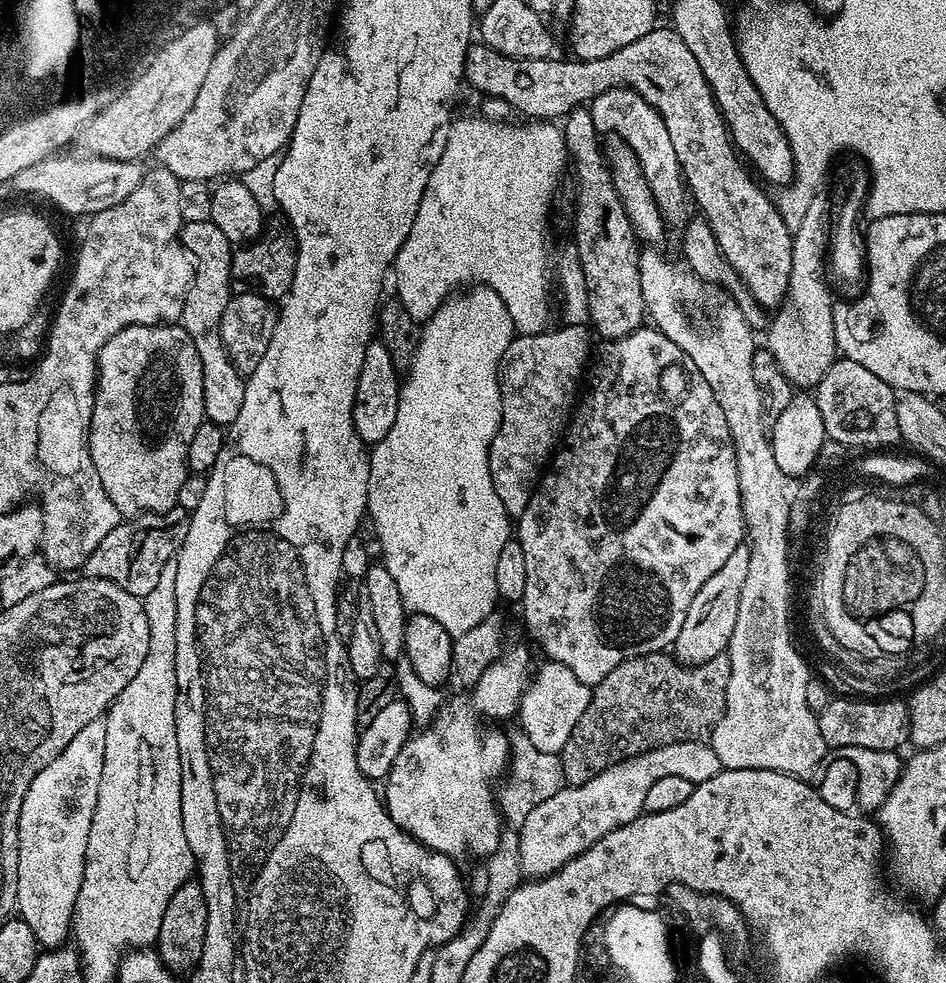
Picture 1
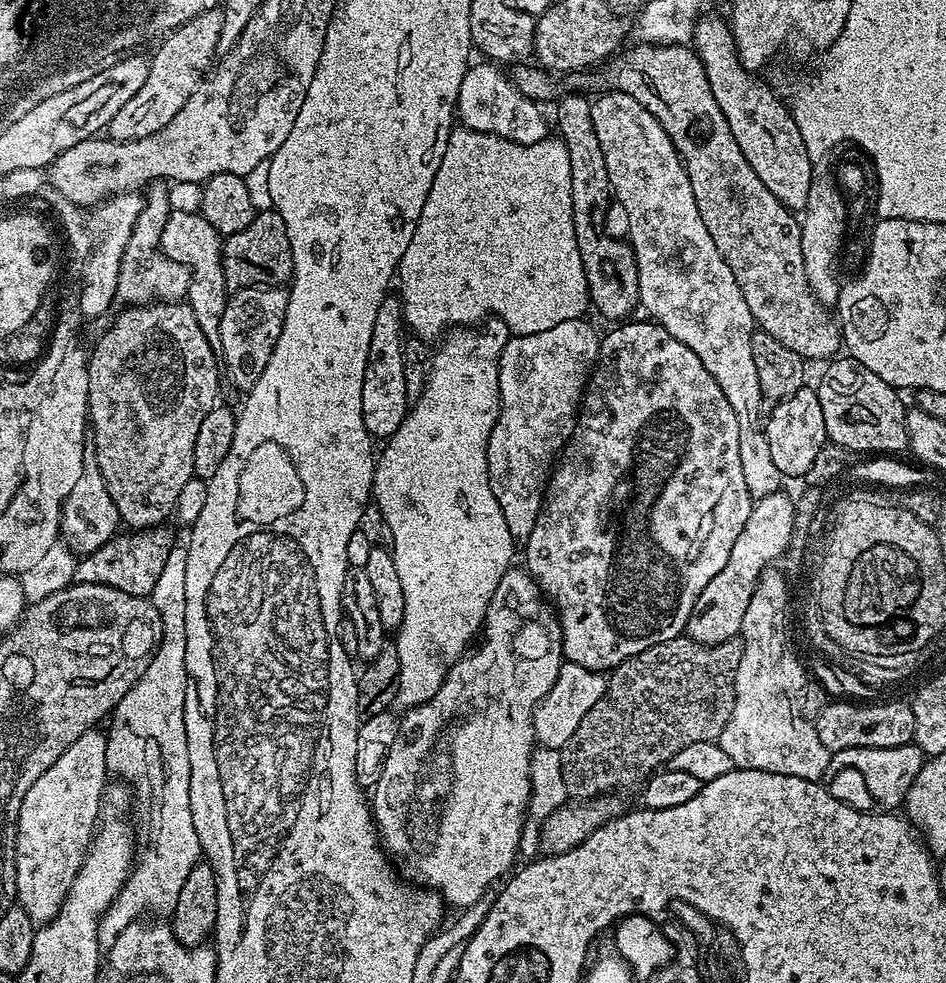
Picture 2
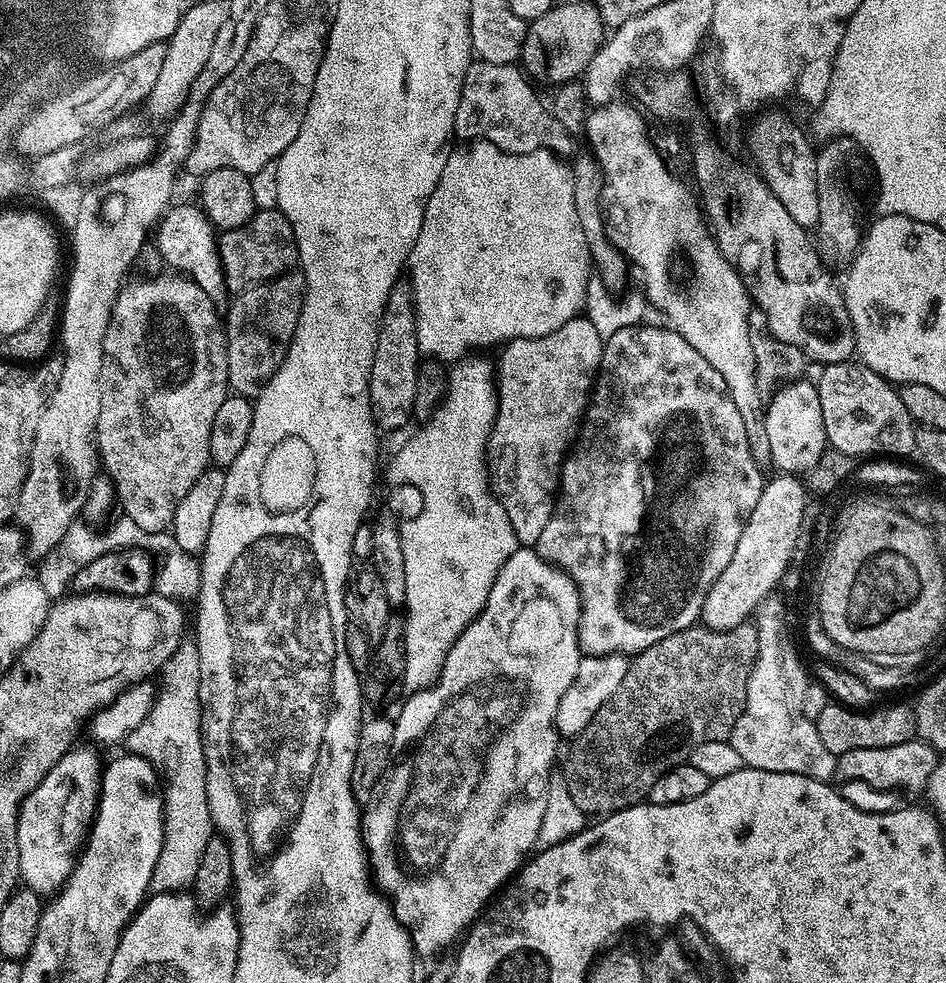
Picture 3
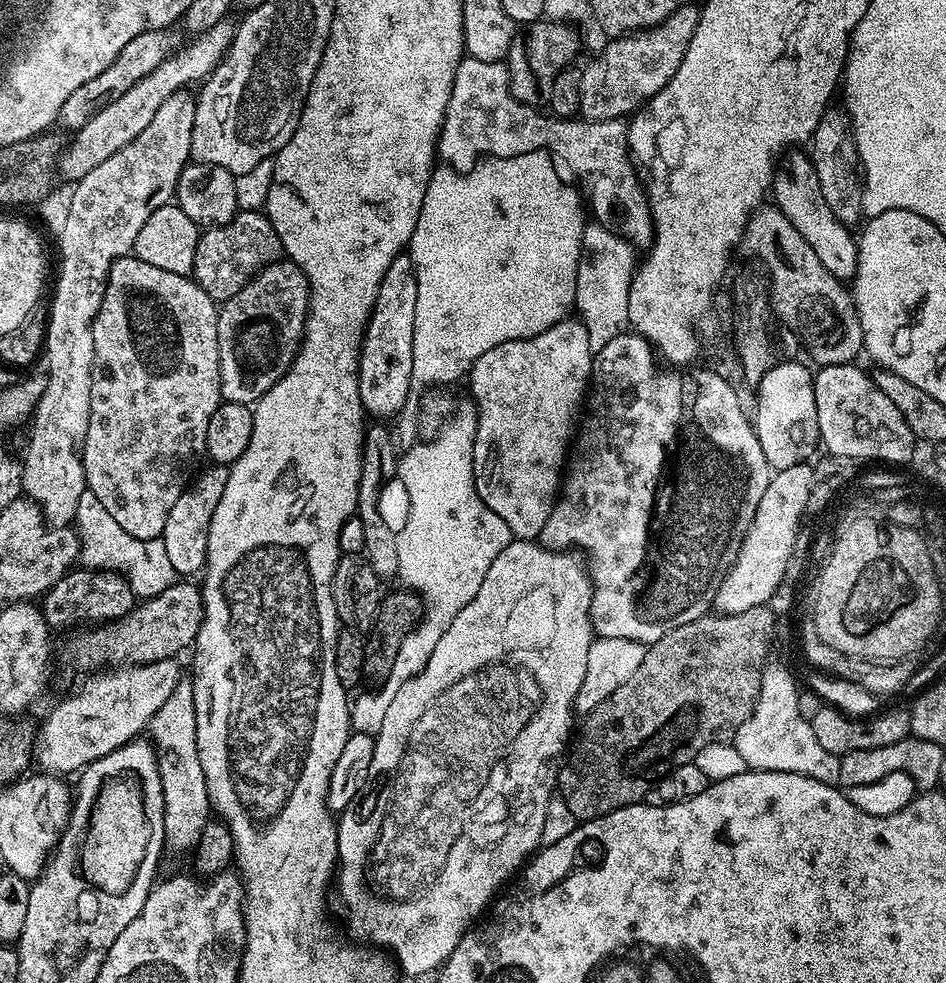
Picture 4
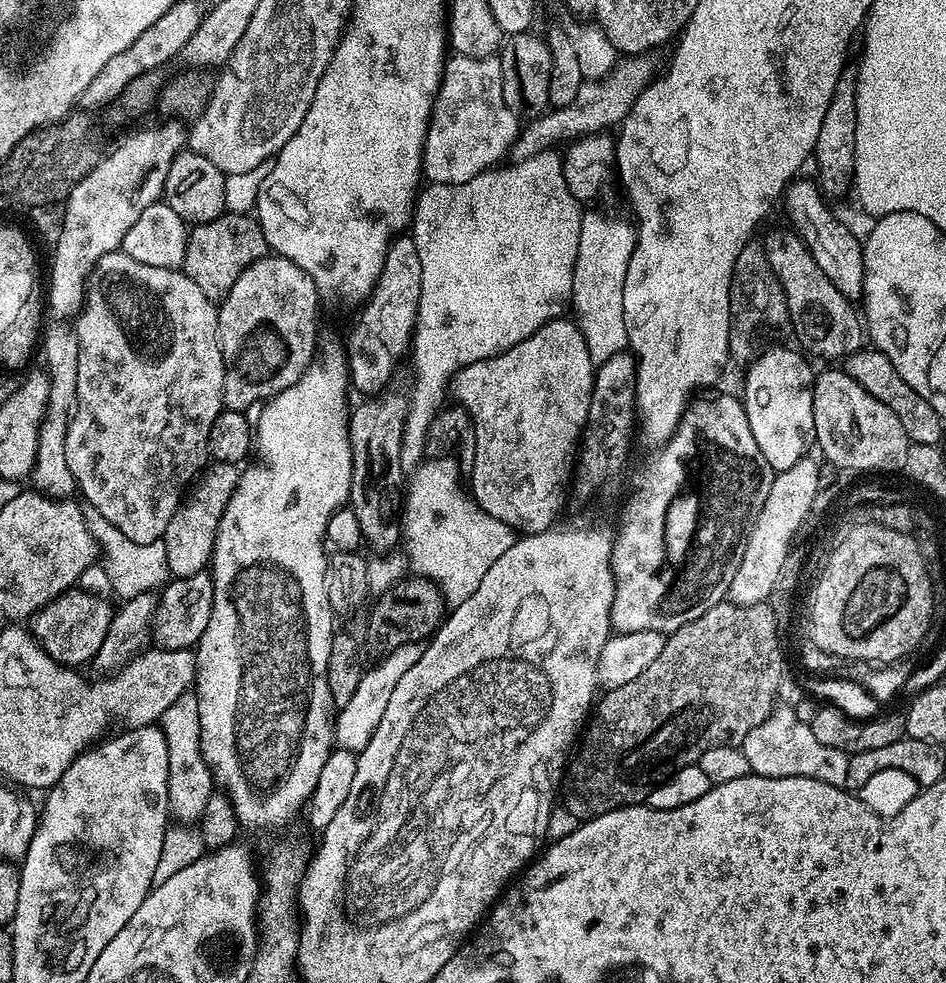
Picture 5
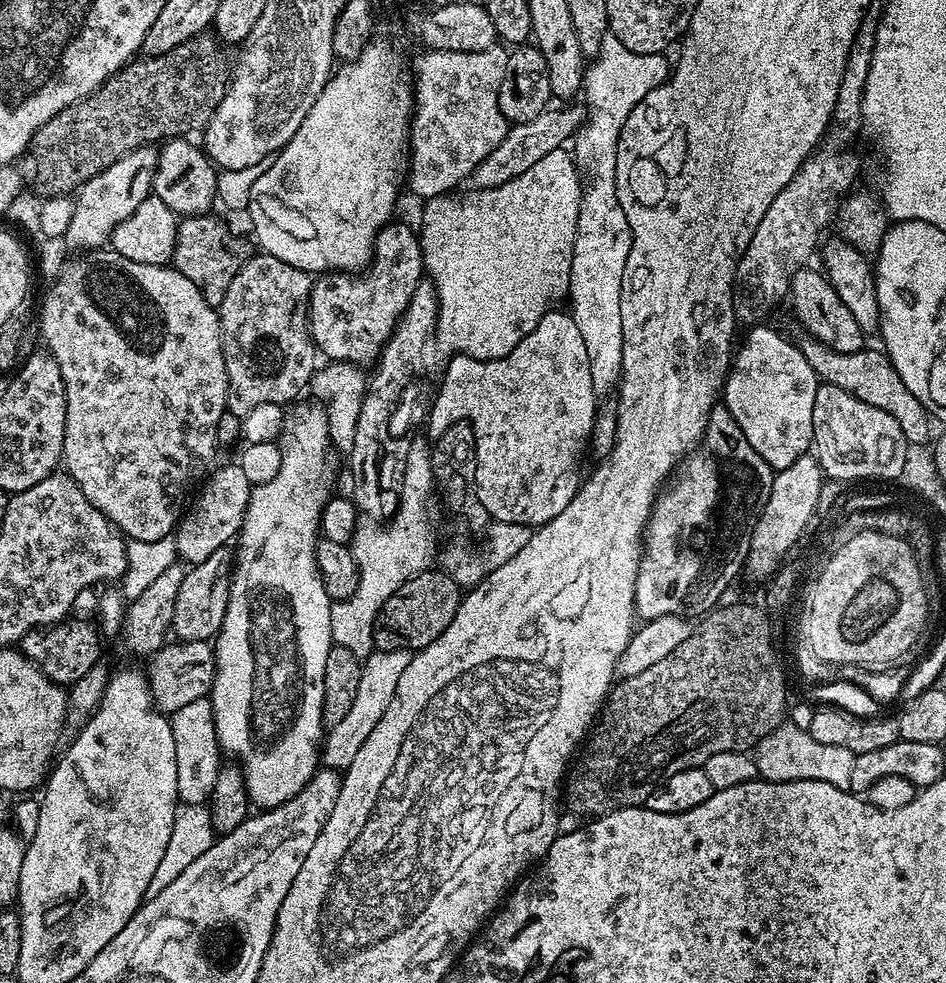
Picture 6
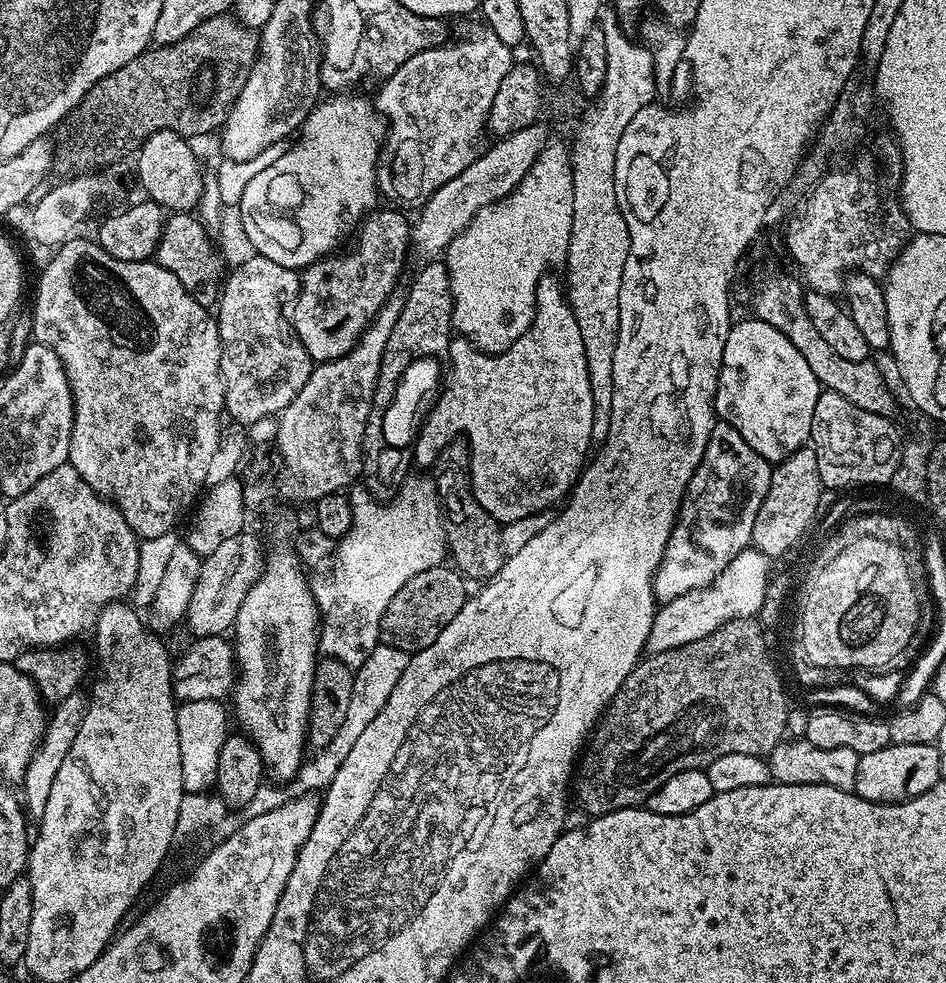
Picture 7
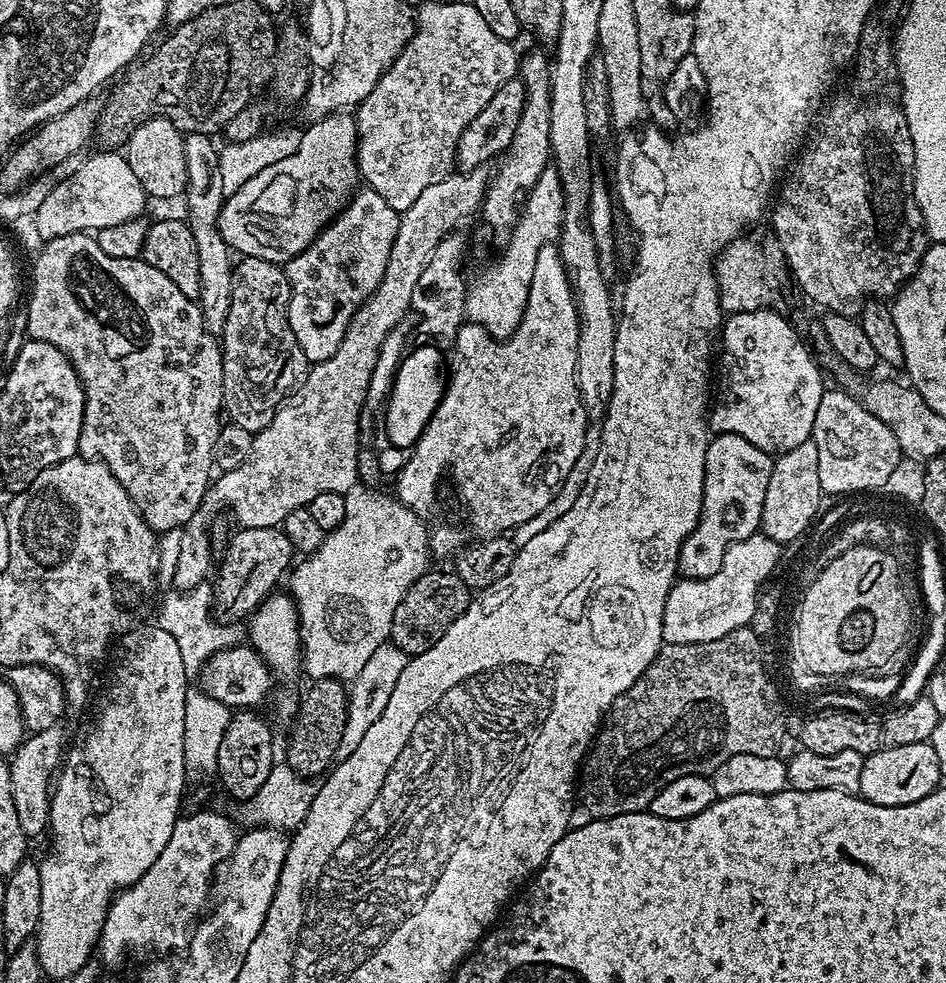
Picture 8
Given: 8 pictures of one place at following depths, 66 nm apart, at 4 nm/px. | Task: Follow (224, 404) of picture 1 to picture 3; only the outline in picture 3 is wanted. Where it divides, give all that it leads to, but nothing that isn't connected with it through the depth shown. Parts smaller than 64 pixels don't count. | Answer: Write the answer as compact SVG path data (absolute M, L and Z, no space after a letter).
M173 203L160 217L155 229L156 252L169 264L169 269L180 274L187 274L196 281L209 299L219 302L226 295L224 287L224 272L220 269L220 253L218 251L218 236L208 221L204 211L195 203Z

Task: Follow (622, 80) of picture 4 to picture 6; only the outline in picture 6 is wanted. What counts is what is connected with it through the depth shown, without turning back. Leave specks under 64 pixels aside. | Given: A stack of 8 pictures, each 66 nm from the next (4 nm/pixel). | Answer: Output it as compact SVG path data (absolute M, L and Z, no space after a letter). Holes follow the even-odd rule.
M576 103L571 106L556 106L560 108L552 106L530 122L512 124L506 138L502 138L502 142L494 146L494 150L490 150L490 154L486 154L486 158L482 158L479 166L472 171L471 187L478 189L502 186L502 182L510 182L510 178L518 178L518 174L526 174L526 170L530 170L534 162L542 162L542 158L546 158L550 150L564 148L585 122L585 105ZM572 106L573 108L568 108Z

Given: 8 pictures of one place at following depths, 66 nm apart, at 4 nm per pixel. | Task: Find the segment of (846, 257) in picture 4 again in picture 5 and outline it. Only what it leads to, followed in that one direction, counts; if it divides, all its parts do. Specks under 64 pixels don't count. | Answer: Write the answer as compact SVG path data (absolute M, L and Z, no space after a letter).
M797 178L784 189L782 208L788 211L788 218L801 242L810 250L814 262L818 262L822 274L838 286L840 293L853 302L864 295L864 246L861 237L855 236L834 213L828 209L829 201L820 191L817 181Z

